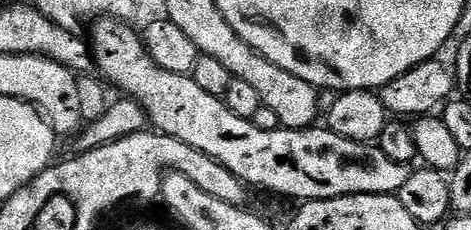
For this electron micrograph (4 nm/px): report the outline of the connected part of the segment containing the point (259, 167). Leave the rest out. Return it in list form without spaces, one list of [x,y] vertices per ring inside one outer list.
[[[97,18],[91,27],[90,46],[92,58],[96,60],[96,71],[127,98],[138,101],[138,105],[142,105],[148,115],[149,124],[159,134],[178,137],[178,141],[186,141],[186,145],[202,149],[206,157],[214,157],[214,161],[226,165],[226,169],[230,169],[230,173],[234,173],[234,177],[241,179],[249,188],[265,187],[276,195],[285,195],[288,199],[300,199],[299,201],[333,199],[347,195],[396,195],[406,182],[406,177],[410,177],[413,168],[407,163],[390,161],[390,157],[382,153],[379,145],[350,141],[350,137],[338,137],[338,133],[328,130],[324,125],[304,127],[301,131],[289,127],[258,129],[258,125],[254,125],[250,119],[238,117],[238,113],[230,113],[221,96],[204,92],[191,75],[166,73],[166,69],[154,65],[154,61],[146,53],[143,38],[137,32],[135,35],[128,28],[130,26],[127,22]]]

